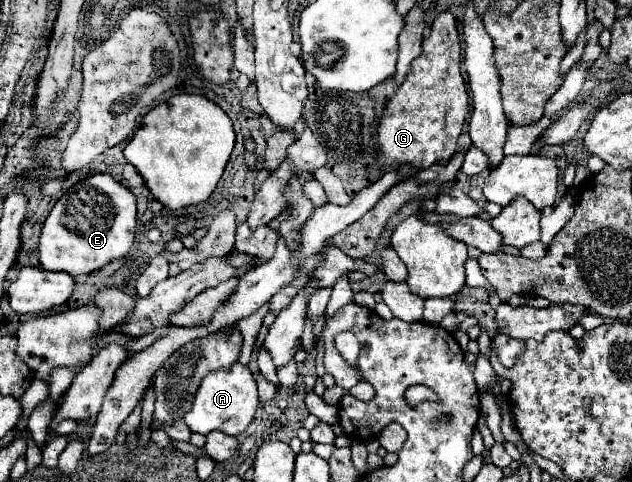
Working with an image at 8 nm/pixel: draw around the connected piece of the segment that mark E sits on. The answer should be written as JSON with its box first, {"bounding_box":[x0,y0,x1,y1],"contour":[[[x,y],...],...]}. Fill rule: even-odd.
{"bounding_box":[40,174,136,276],"contour":[[[94,174],[90,176],[90,188],[72,188],[54,204],[50,210],[42,234],[40,234],[40,264],[44,270],[52,272],[68,272],[70,276],[92,274],[106,266],[116,258],[124,258],[134,244],[134,228],[136,228],[136,196],[116,182],[110,174]]]}

